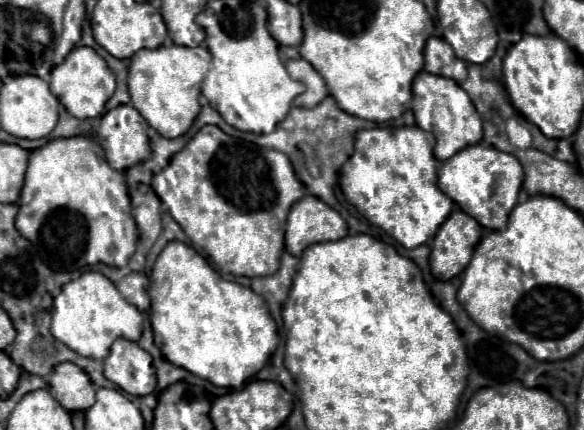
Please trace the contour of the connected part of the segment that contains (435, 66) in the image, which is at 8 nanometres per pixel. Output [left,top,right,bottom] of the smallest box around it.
[424,37,466,83]

